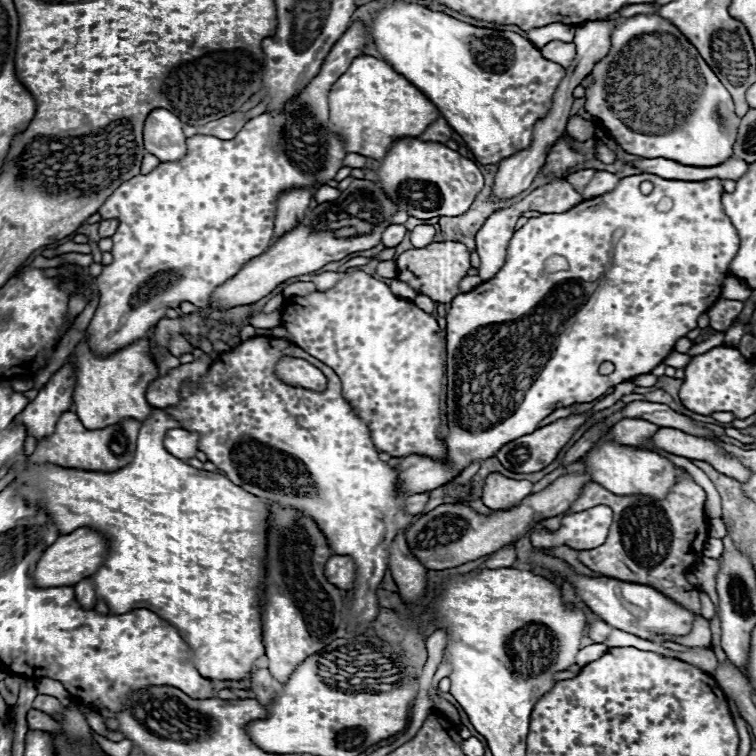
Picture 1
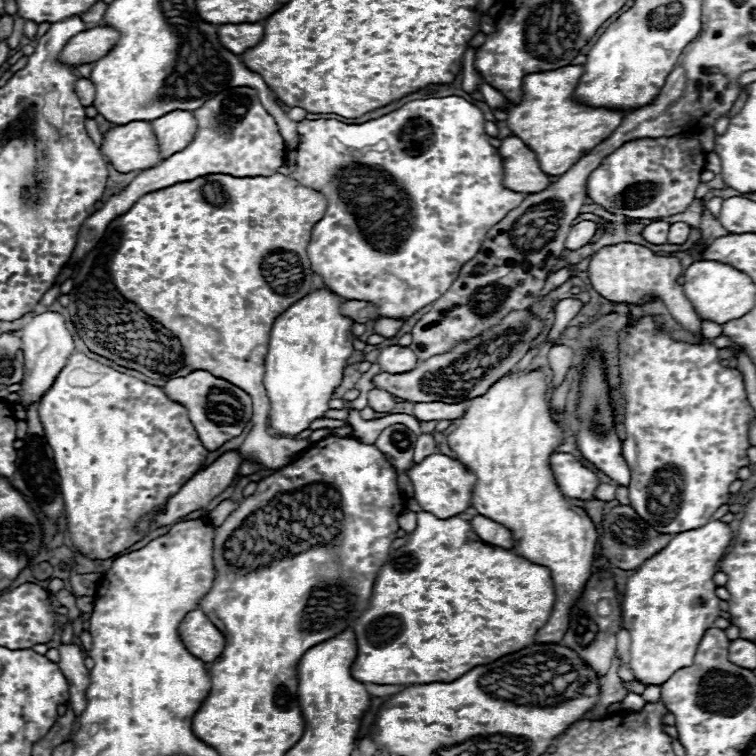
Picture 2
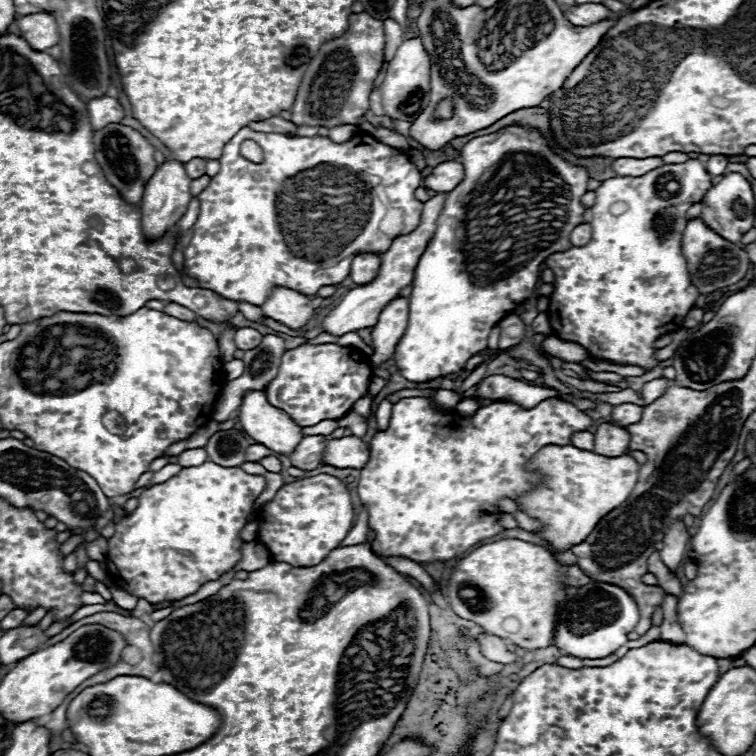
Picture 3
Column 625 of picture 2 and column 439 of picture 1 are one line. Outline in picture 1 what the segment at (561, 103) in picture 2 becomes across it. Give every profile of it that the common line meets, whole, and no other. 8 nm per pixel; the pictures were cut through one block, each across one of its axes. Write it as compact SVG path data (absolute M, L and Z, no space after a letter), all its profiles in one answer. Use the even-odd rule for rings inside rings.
M374 56L356 58L332 86L328 102L330 130L346 140L346 152L374 160L382 160L394 140L402 136L418 138L426 130L426 124L434 124L440 116L438 108L414 84L398 74L388 62Z

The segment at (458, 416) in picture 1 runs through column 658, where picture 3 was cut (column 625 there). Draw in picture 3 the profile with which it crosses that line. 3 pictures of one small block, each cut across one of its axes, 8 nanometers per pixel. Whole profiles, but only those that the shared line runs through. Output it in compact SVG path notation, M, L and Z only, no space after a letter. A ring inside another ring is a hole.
M694 158L684 164L664 164L644 176L616 176L604 180L602 186L596 188L596 204L592 206L592 240L586 246L572 246L568 252L556 252L556 256L548 256L546 260L546 266L556 278L548 306L552 334L560 340L584 346L590 358L652 370L658 362L654 360L654 340L680 330L684 322L680 318L686 318L698 298L680 246L686 228L686 210L696 204L710 186L712 176L702 162Z

